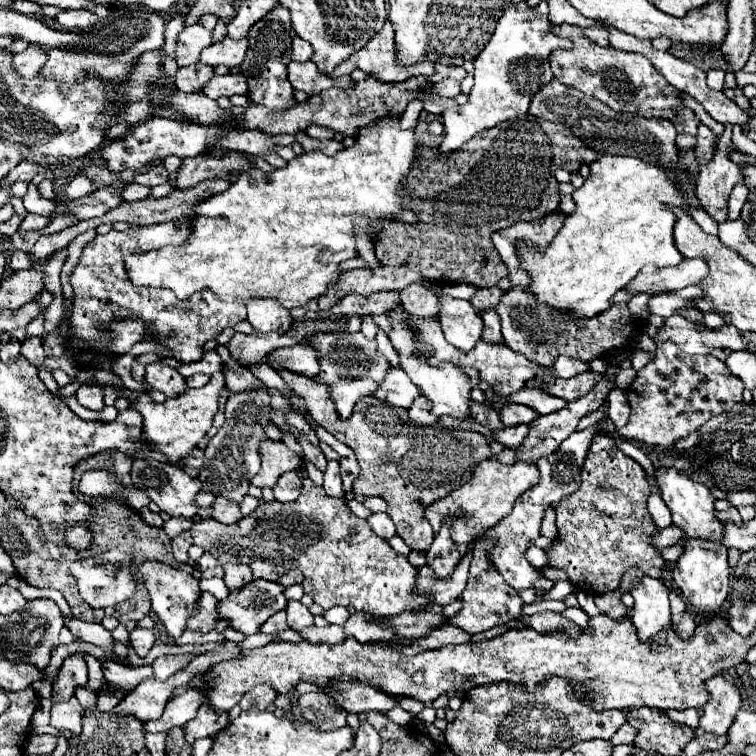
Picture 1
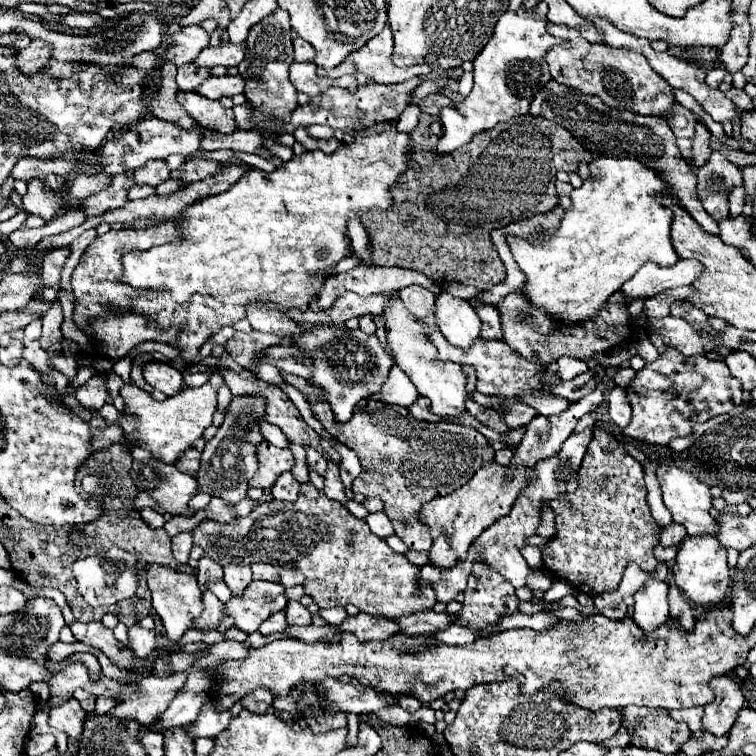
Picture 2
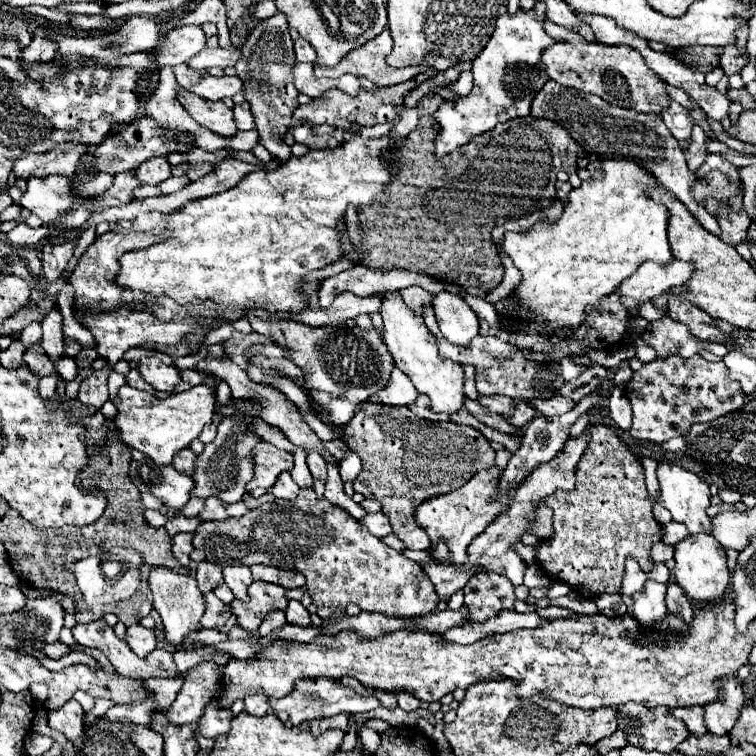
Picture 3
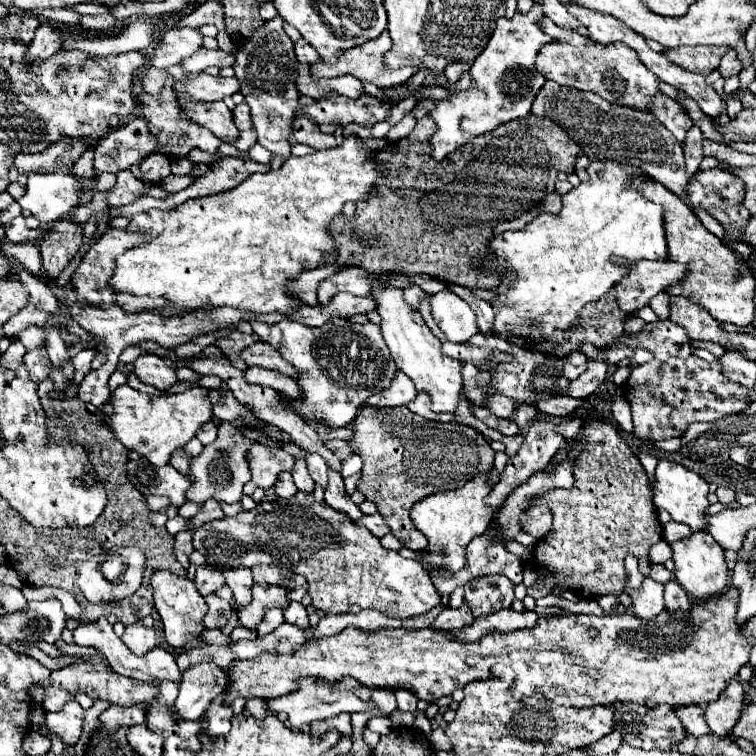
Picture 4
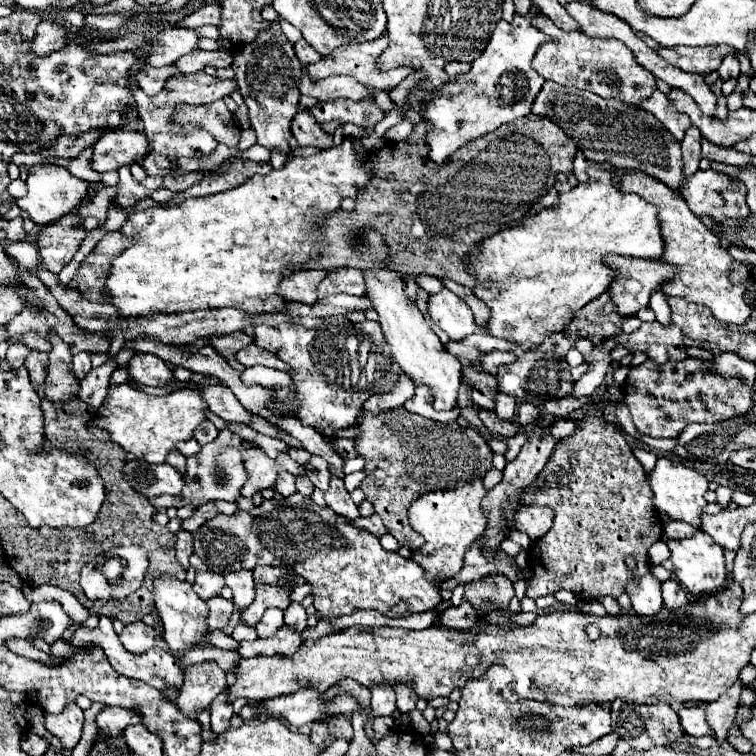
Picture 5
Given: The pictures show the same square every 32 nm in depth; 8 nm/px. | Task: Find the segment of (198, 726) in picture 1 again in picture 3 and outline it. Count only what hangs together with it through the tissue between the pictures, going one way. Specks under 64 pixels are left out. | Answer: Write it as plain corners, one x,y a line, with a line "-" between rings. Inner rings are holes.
210,702
204,708
204,714
198,720
198,728
196,728
196,736
208,736
208,738
216,738
218,734
228,732
230,728
230,718
232,718
232,710
220,708
218,702

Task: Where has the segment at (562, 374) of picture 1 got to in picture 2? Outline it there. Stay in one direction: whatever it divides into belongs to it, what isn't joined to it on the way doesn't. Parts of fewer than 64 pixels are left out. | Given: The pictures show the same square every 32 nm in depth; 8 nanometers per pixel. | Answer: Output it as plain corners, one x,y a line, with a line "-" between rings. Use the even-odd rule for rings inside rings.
558,358
558,376
562,378
562,380
572,380
574,376
578,376
578,374
582,374
582,372
586,372
588,370
588,366
586,366
586,362
582,362
582,360
576,360
576,358

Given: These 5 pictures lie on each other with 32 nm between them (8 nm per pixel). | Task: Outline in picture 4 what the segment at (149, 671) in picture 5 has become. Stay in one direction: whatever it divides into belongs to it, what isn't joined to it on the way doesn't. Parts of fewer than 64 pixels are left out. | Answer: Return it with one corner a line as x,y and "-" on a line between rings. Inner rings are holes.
100,618
98,622
92,622
92,624
80,624
74,630
74,644
78,644
78,646
92,646
92,648
100,650
108,658
108,662
112,664
112,670
122,674
122,676
128,676
128,678
136,678
136,680
142,680
142,682
160,682
160,680
174,680
174,682
178,682
182,678
182,672
178,670
172,652
168,652
168,650
158,646
152,652
148,652
148,656
136,656
114,634
112,624
106,618

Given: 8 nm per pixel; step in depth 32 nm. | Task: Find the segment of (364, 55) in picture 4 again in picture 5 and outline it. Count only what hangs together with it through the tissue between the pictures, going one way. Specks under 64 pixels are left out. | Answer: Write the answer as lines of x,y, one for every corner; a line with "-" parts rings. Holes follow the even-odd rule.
384,32
380,38
376,40
370,40
370,42
364,42
364,44
352,44
348,48
338,48
334,54
332,54
332,60
320,60
316,64
308,64
306,70
308,70
308,76
312,80
322,80
322,78
328,78
328,76
340,76
340,74
346,74
346,76
352,76
356,78
358,82
362,82
364,86
374,86
376,90
392,90
396,88
406,76
410,76
414,72
414,68
396,68
396,70
388,70
388,72
382,72
378,68
378,58
380,54
388,48
388,34

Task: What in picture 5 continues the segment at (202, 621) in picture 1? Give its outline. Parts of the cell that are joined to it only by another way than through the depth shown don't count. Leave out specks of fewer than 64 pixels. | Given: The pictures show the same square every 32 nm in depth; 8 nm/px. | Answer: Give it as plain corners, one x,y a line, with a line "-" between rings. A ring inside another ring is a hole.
214,596
214,598
208,598
206,604
210,608
210,614
206,618
208,630
222,630
232,616
232,610
234,610
232,600
224,600
220,596

